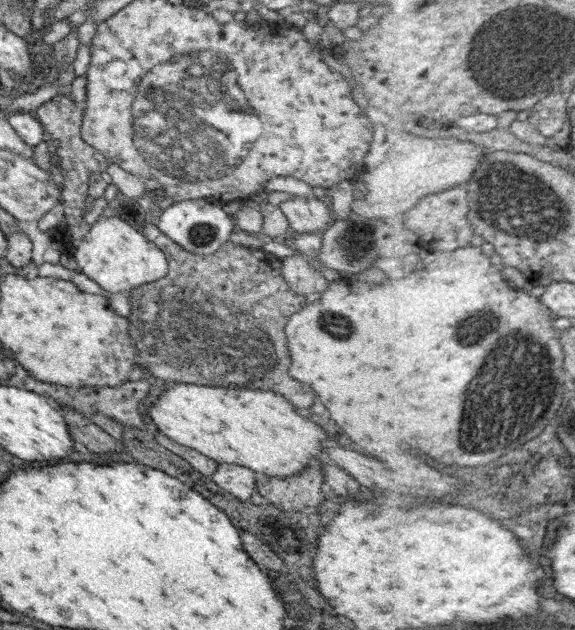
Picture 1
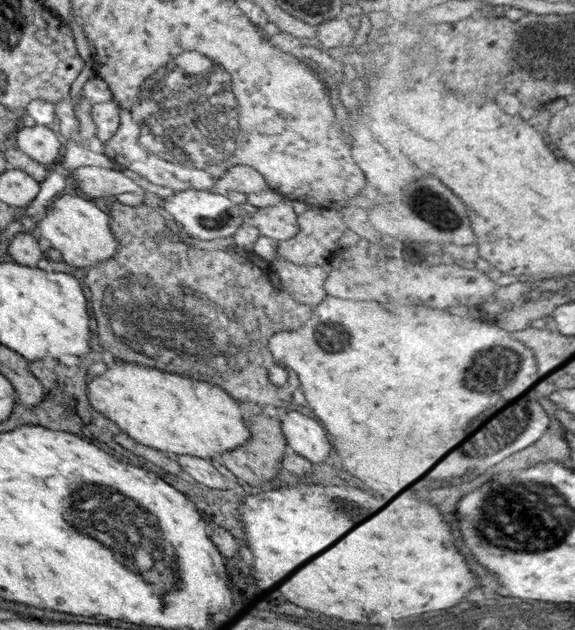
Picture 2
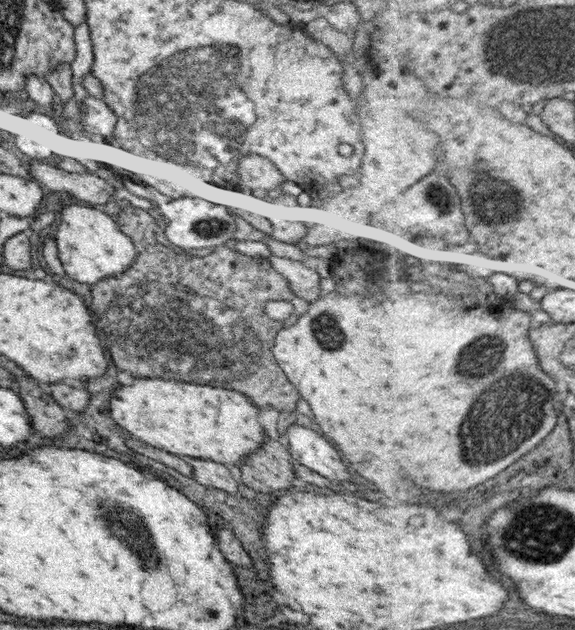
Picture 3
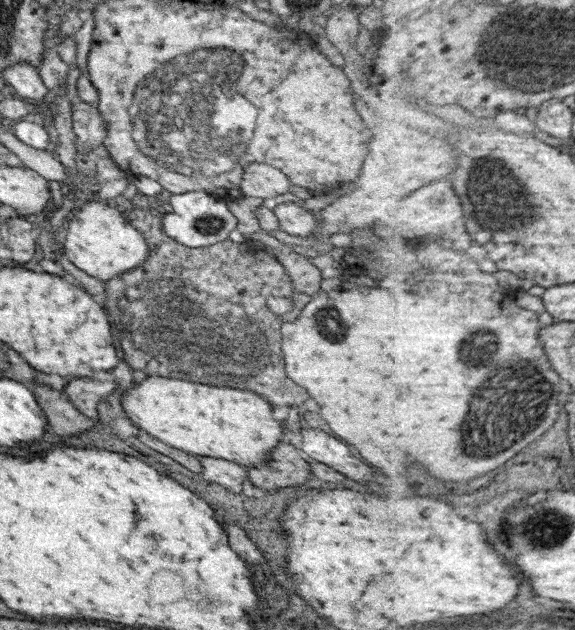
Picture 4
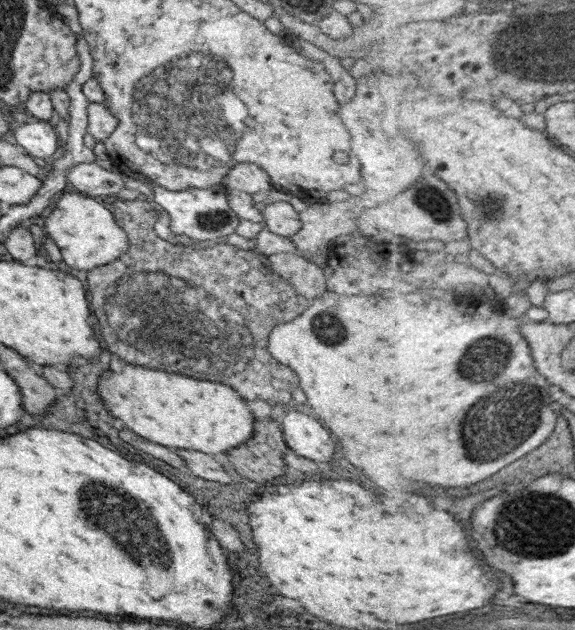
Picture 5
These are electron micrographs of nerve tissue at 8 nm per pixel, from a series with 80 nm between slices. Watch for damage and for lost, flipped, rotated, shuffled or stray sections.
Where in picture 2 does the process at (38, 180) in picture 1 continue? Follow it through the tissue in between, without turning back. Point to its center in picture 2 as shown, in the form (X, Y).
(15, 189)

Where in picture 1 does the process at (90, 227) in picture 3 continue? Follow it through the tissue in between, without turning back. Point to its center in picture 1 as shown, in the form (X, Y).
(113, 254)

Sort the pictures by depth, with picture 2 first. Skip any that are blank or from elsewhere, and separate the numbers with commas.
2, 5, 3, 4, 1

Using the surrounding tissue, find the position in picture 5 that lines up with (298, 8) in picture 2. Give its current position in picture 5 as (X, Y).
(296, 5)

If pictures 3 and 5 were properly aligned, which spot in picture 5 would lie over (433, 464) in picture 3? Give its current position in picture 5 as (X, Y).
(435, 457)

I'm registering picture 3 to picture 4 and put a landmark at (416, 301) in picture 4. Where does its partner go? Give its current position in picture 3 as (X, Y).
(415, 305)

